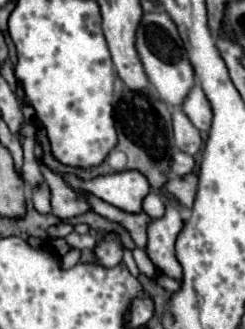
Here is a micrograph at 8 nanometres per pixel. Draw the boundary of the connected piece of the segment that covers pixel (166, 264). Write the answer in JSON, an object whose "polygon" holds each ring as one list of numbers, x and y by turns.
{"polygon":[[167,202,165,206,165,216,151,222,147,254,153,260,153,264,157,264,163,270,165,276,173,280,183,280,183,268,175,258,175,242,185,224,175,204]]}

